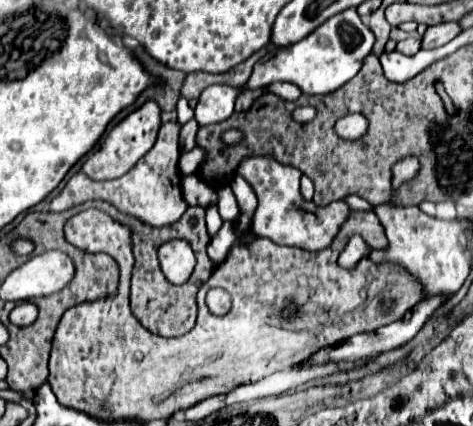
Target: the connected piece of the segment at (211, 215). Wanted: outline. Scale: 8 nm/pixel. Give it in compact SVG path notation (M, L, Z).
M208 207L208 211L206 211L206 227L208 227L210 239L220 231L220 225L222 225L222 219L218 215L218 209L216 207Z

